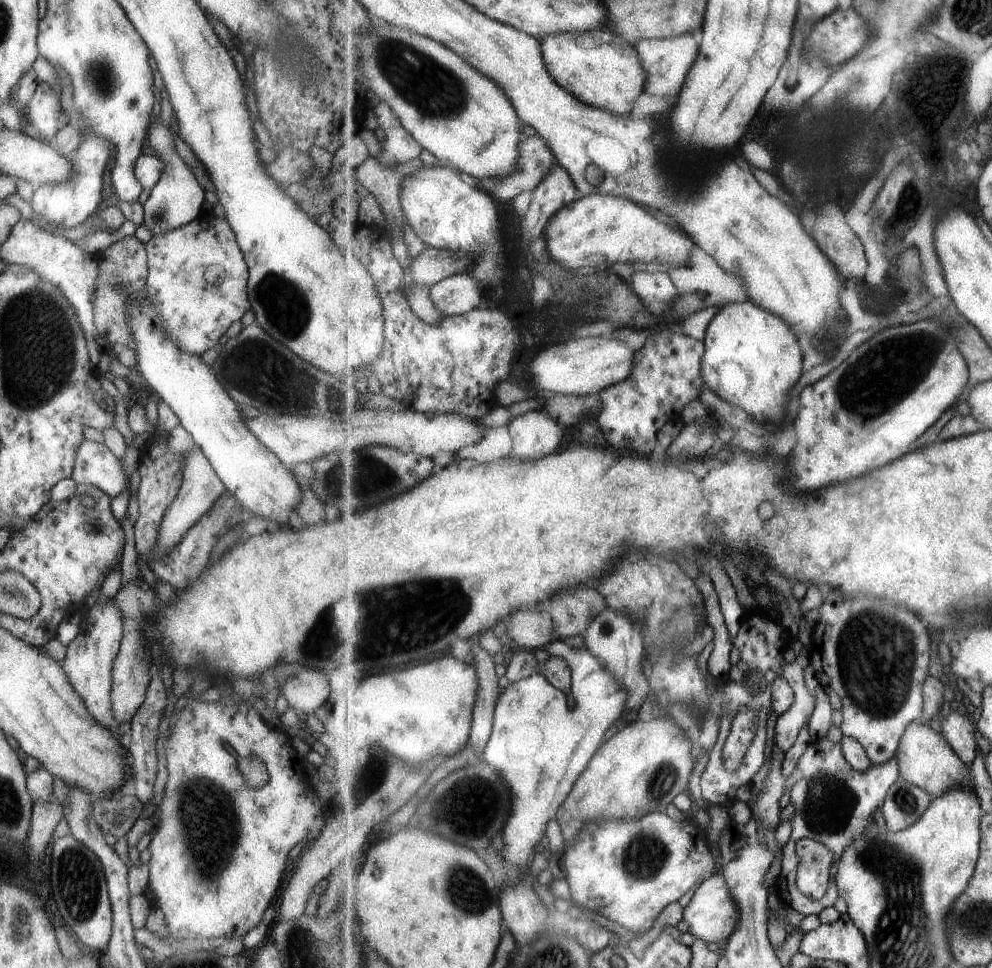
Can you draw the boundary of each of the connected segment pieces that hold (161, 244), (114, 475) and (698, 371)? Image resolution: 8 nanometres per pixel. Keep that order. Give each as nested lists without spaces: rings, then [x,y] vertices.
[[[201,215],[186,226],[153,236],[146,244],[148,256],[147,294],[154,304],[158,316],[162,318],[162,329],[172,336],[176,346],[186,354],[202,356],[206,350],[214,348],[218,340],[226,334],[236,320],[251,309],[248,298],[248,265],[232,227],[226,219],[218,216],[205,220]]]
[[[84,440],[76,452],[72,480],[79,484],[94,485],[111,498],[118,497],[130,480],[126,477],[119,458],[104,443]]]
[[[670,329],[654,334],[648,344],[638,351],[636,370],[626,382],[620,382],[599,393],[604,402],[604,410],[600,414],[600,424],[608,443],[614,448],[628,450],[632,454],[648,454],[652,456],[658,448],[658,434],[668,422],[684,421],[683,414],[690,402],[700,398],[702,388],[708,386],[704,378],[704,356],[707,346],[705,340],[697,340]]]

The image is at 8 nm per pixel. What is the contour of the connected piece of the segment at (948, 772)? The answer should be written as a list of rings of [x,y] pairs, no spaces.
[[[912,722],[908,726],[908,732],[897,756],[901,764],[901,776],[912,784],[924,788],[933,797],[942,796],[957,786],[968,786],[976,790],[970,766],[956,752],[948,737],[942,732],[936,732],[930,723]]]

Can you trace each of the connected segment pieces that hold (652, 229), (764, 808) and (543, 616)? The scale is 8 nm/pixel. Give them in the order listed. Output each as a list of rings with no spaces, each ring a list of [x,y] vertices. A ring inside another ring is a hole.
[[[594,194],[584,196],[560,210],[545,231],[548,252],[552,258],[566,268],[583,271],[586,266],[606,270],[614,264],[644,262],[656,264],[658,270],[662,264],[672,264],[676,268],[690,266],[692,252],[696,242],[682,228],[674,228],[668,222],[662,222],[648,208],[636,204],[629,198],[620,198],[613,194]]]
[[[773,744],[772,758],[770,759],[770,771],[760,798],[752,808],[752,814],[756,814],[756,818],[760,822],[764,822],[764,826],[768,826],[770,830],[778,828],[782,812],[782,796],[786,794],[786,777],[784,776],[784,760],[786,760],[786,752],[782,750],[780,744]]]
[[[520,610],[509,624],[516,646],[546,649],[556,640],[552,610]]]

